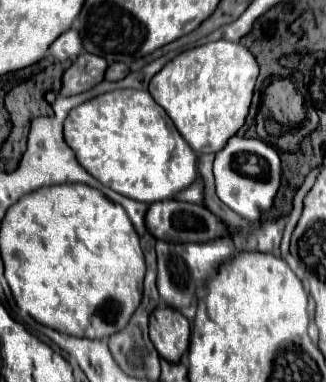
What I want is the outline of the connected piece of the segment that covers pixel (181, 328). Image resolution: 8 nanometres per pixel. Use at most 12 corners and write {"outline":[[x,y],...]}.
{"outline":[[157,307],[149,337],[163,359],[179,361],[191,325],[181,311]]}

